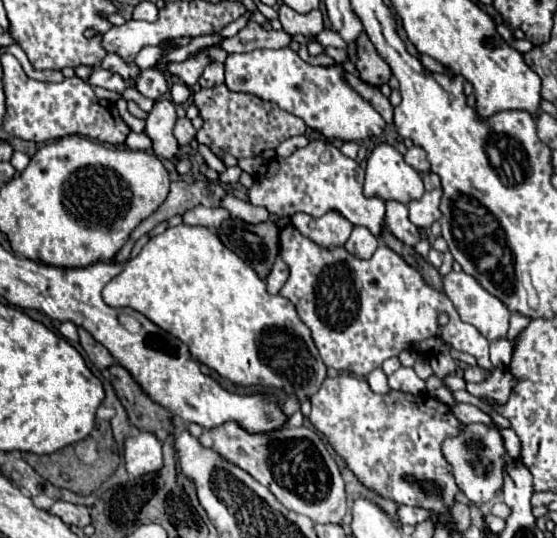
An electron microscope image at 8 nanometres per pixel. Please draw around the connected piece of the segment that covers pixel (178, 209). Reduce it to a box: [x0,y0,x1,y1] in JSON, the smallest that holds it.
[114,181,226,263]

